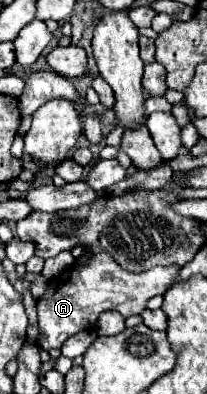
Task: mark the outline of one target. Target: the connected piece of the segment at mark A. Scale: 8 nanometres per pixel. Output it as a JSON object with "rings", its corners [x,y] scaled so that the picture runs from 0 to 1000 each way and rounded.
{"rings":[[[464,642],[444,647],[435,668],[377,673],[338,703],[329,718],[280,718],[271,728],[242,723],[213,744],[213,754],[179,774],[184,817],[193,832],[193,881],[203,886],[290,886],[300,871],[386,845],[464,830],[473,799],[502,789],[570,789],[599,805],[676,799],[705,784],[705,769],[744,749],[792,749],[821,734],[821,713],[860,698],[870,678],[744,678],[705,693],[609,693],[580,673],[541,662],[522,642]]]}

